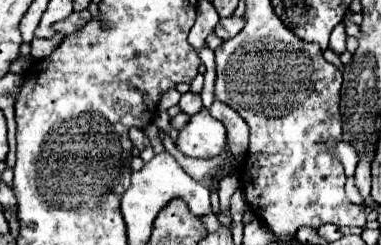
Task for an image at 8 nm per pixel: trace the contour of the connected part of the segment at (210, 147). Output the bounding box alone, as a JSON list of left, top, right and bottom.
[177,108,225,158]

